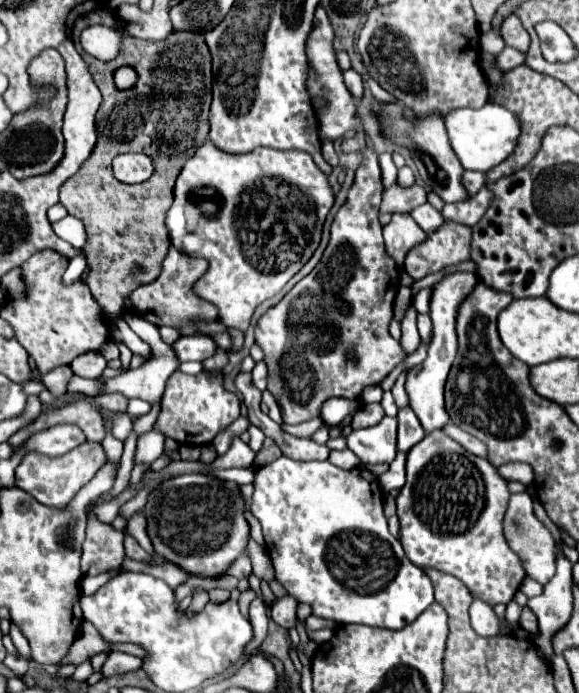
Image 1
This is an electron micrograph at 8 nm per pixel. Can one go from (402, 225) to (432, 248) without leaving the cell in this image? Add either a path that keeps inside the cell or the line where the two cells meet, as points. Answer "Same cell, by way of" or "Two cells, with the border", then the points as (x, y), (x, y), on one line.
Two cells, with the border (403, 269), (403, 263), (405, 262), (406, 254), (409, 253), (411, 249), (414, 249), (414, 246), (421, 245), (421, 243), (425, 241), (427, 233)

